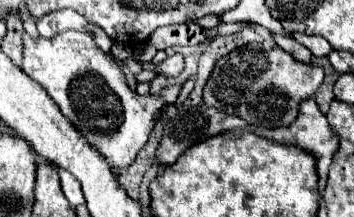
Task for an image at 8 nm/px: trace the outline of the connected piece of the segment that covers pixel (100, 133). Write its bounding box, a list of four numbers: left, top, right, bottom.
[22,32,180,170]

